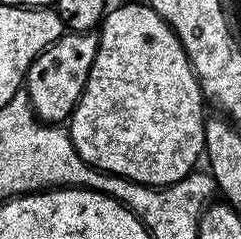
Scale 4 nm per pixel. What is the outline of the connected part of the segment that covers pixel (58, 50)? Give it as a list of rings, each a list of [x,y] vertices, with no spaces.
[[[66,31],[47,50],[43,50],[29,67],[25,75],[24,91],[29,93],[29,101],[39,119],[54,126],[68,121],[73,115],[73,108],[85,89],[91,66],[97,53],[98,33]]]

